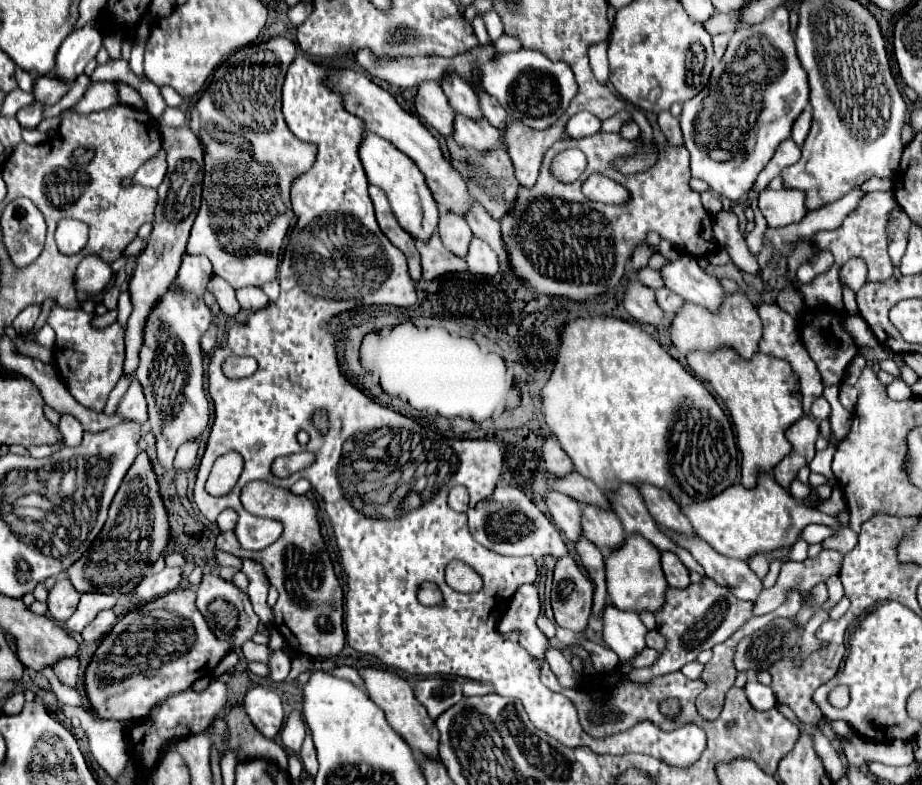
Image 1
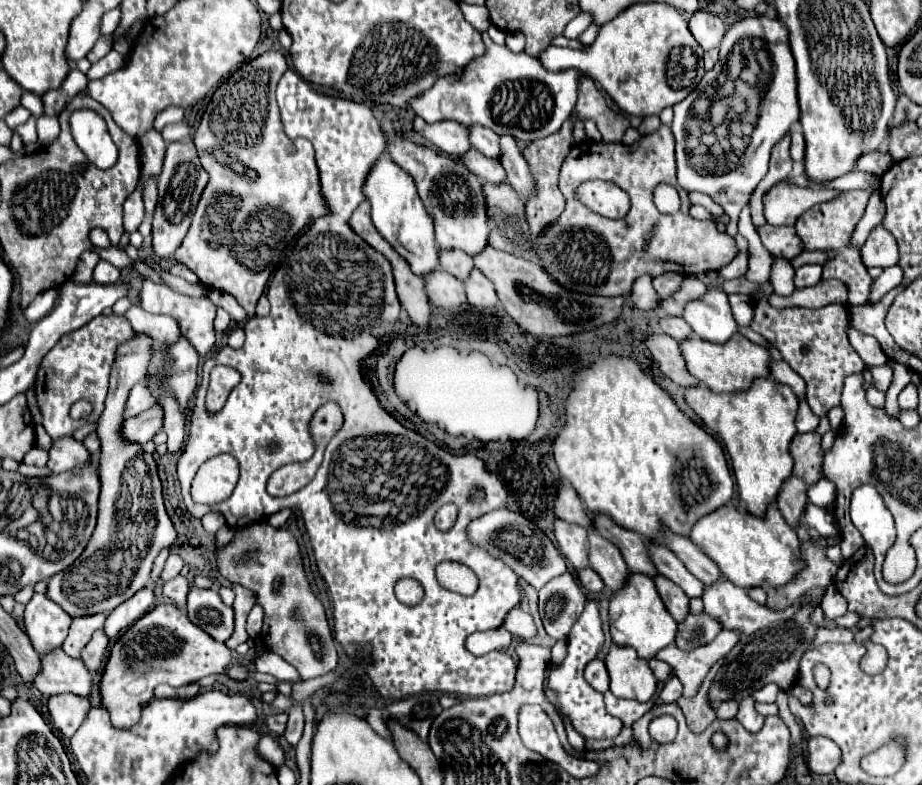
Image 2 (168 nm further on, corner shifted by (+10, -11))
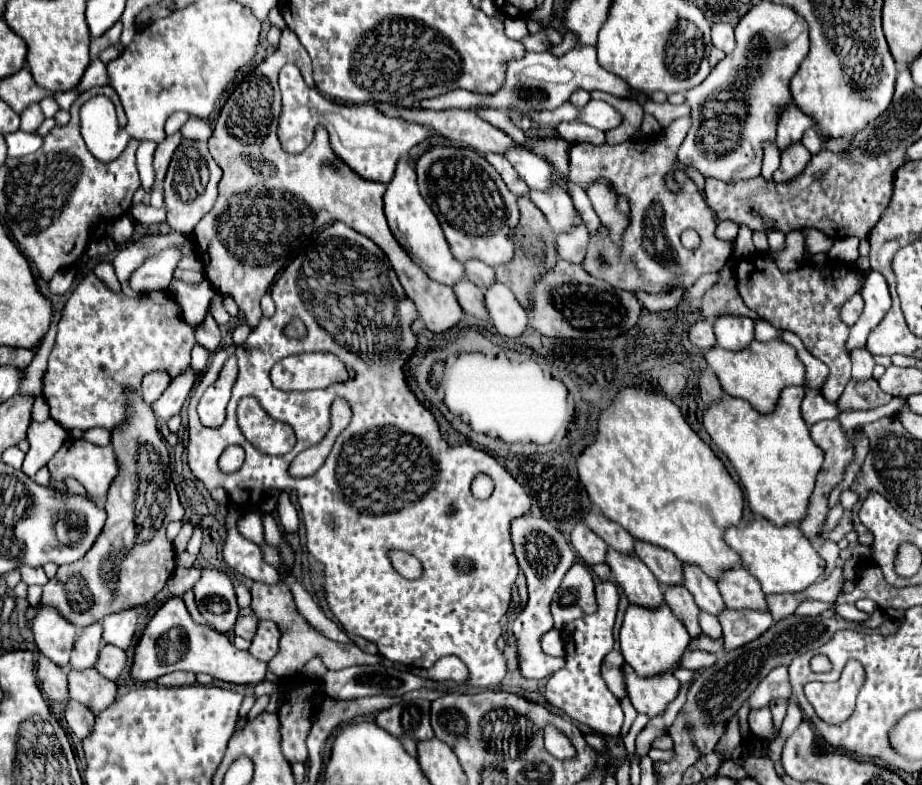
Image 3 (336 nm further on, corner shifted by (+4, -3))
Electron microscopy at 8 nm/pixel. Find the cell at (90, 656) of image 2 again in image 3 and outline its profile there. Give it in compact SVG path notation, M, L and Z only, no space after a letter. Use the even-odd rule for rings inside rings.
M103 644L99 658L97 658L97 672L101 672L105 678L109 680L117 680L117 676L121 674L121 670L127 666L127 656L121 648L111 646L111 644Z

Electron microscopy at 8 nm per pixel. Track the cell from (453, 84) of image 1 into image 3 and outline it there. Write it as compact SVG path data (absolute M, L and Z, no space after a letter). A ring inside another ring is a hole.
M511 146L503 152L503 156L513 164L513 168L519 172L519 176L527 182L533 190L543 190L549 186L549 180L553 176L553 168L541 160L539 156L527 152L521 146Z

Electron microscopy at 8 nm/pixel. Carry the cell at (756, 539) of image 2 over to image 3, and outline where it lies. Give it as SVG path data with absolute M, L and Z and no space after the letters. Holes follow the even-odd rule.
M755 518L747 526L731 526L725 530L723 540L731 550L735 550L741 558L745 570L755 576L765 594L785 594L785 592L801 592L809 584L821 580L825 562L815 552L811 542L803 536L803 532L795 524L773 526L765 518Z

